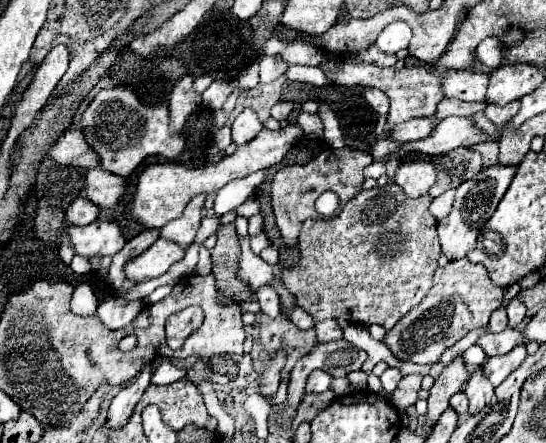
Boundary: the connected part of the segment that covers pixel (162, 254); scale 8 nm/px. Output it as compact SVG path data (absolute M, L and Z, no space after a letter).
M158 238L146 252L132 258L124 266L124 272L126 272L128 280L142 284L146 280L162 276L182 256L184 256L184 250L180 246L174 246L174 242L170 242L170 240Z

